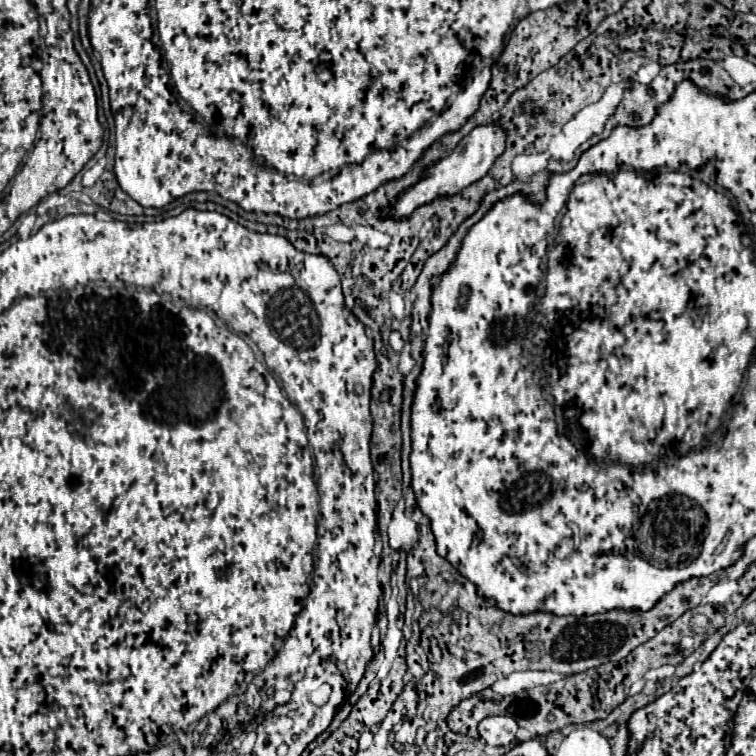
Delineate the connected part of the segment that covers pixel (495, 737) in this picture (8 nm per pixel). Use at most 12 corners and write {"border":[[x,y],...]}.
{"border":[[488,716],[478,732],[490,746],[516,740],[518,724],[510,716]]}

